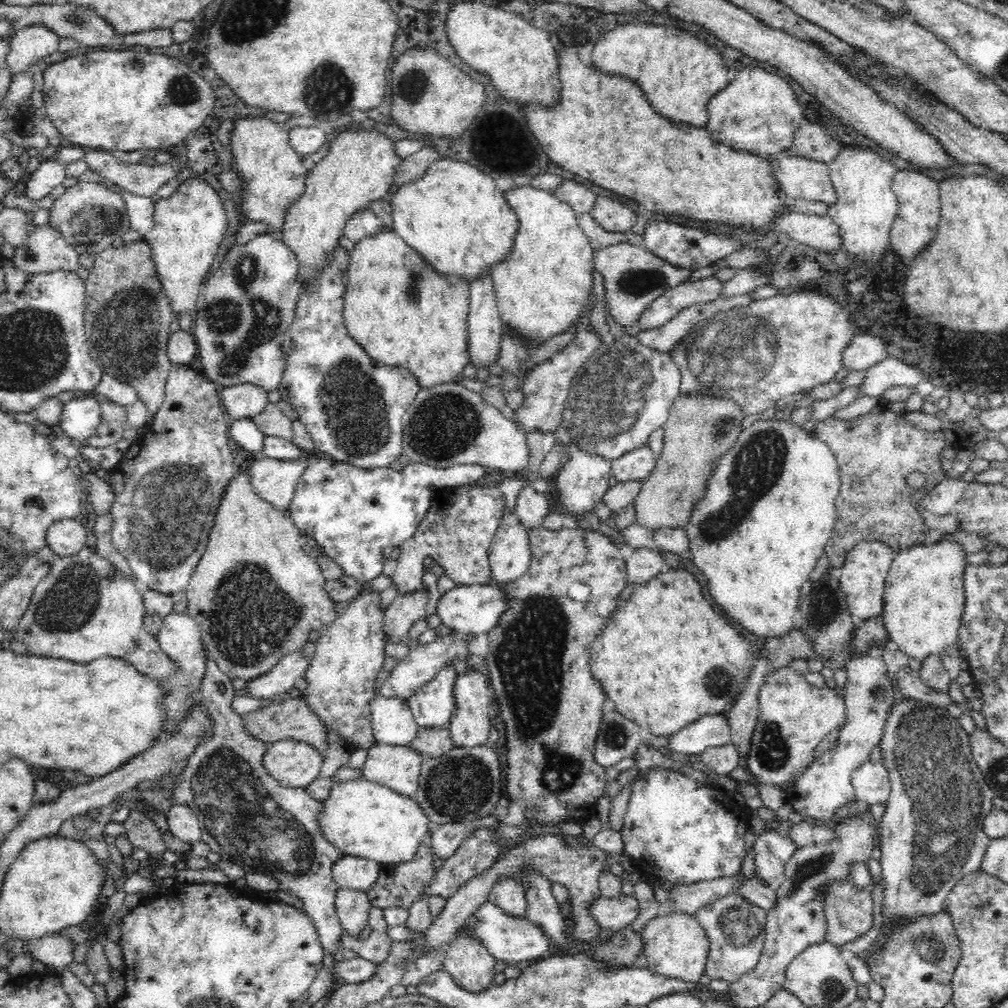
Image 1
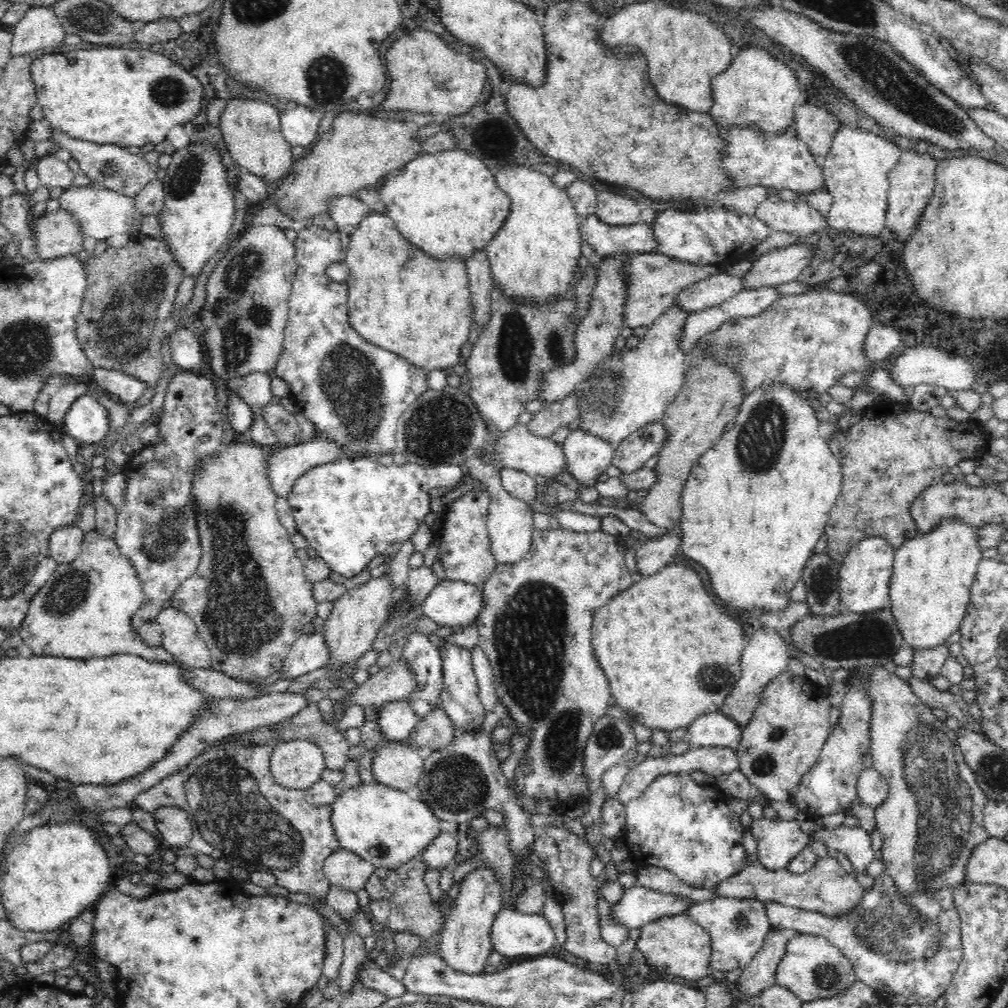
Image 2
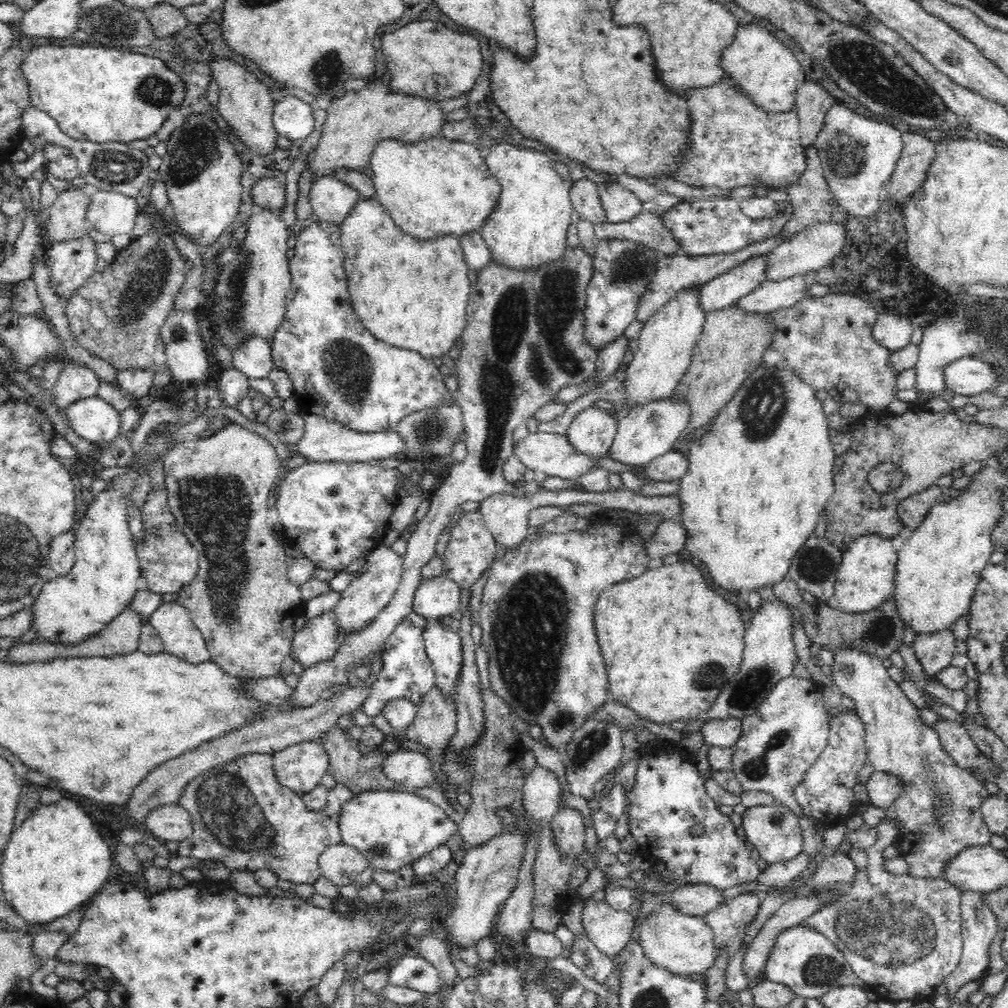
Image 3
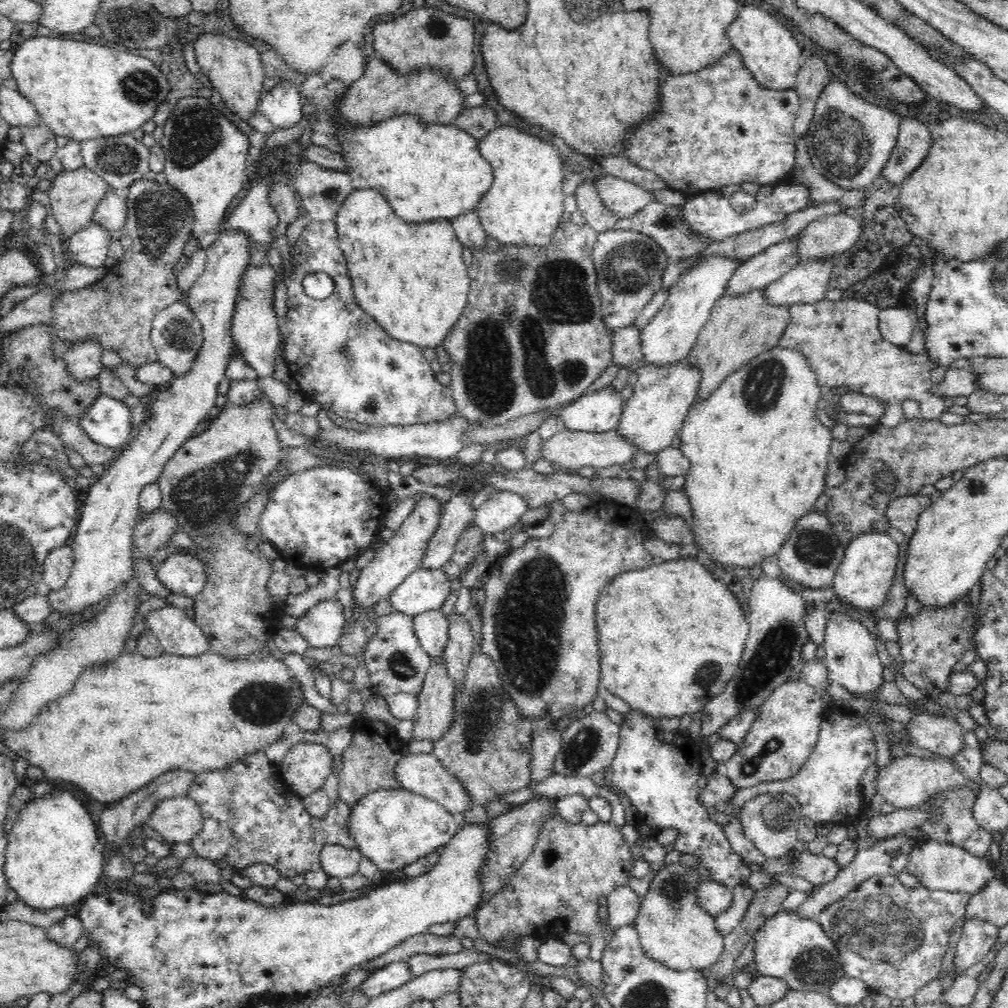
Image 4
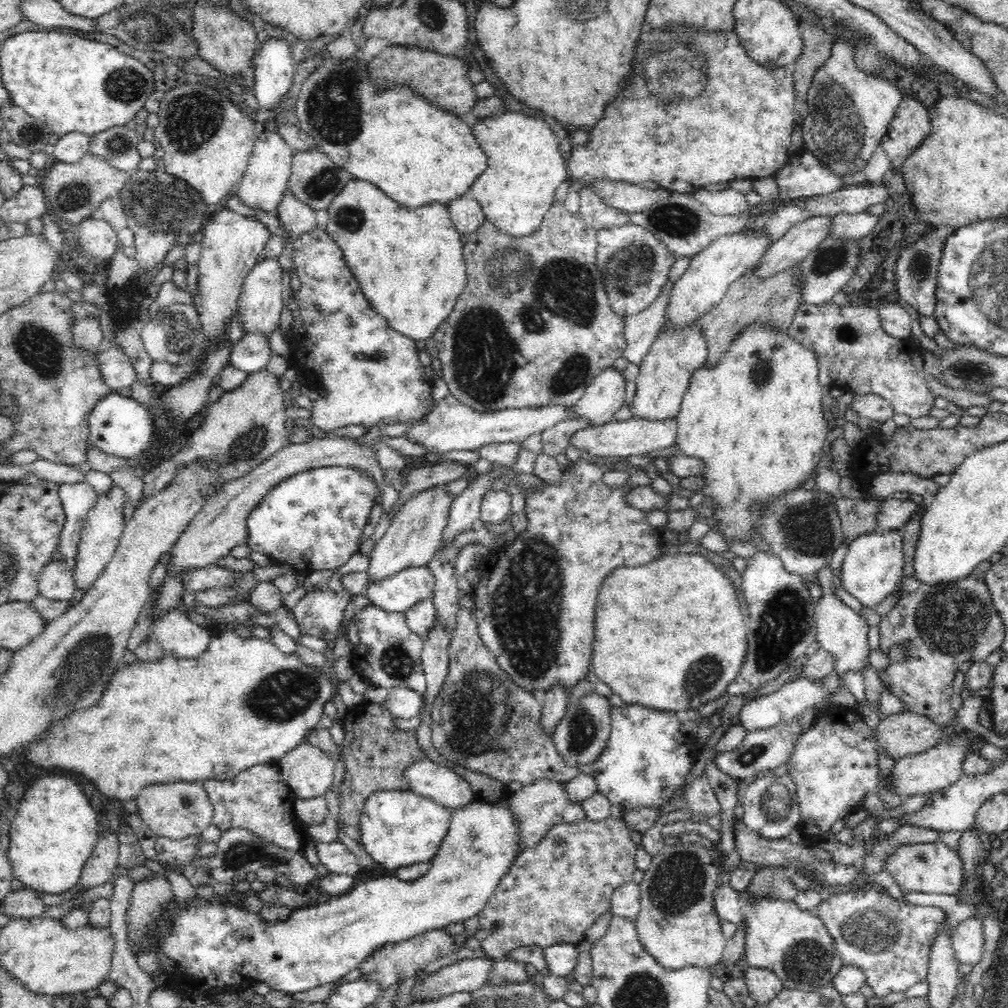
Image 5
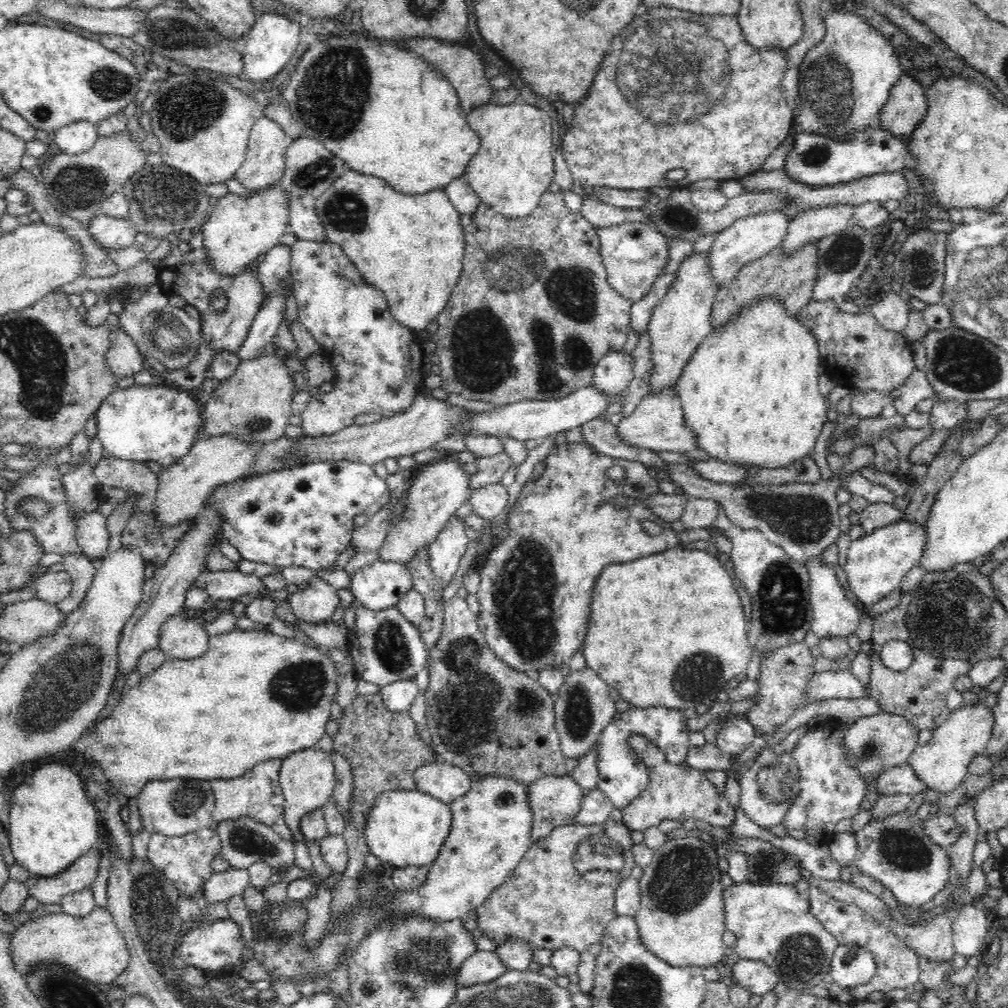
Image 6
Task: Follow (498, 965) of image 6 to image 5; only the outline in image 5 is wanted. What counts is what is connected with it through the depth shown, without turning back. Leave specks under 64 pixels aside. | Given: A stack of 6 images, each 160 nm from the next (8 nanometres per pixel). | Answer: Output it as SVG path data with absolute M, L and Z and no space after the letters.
M488 956L466 958L442 967L424 984L413 988L413 998L442 998L454 992L474 992L490 982L494 960Z

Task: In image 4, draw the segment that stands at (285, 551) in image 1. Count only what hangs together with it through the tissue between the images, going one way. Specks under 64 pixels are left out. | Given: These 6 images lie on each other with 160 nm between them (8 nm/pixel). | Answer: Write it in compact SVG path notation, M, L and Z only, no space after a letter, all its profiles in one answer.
M261 392L260 397L250 400L249 404L224 406L212 424L200 434L189 438L168 460L156 484L162 494L163 507L172 512L179 522L179 530L184 531L196 543L197 556L207 564L208 580L205 588L197 594L195 600L195 624L205 632L210 641L211 650L228 658L244 658L254 652L267 650L266 638L272 639L279 629L278 618L287 611L287 602L274 602L270 599L266 584L272 574L270 559L258 551L261 540L244 537L236 533L230 524L236 516L236 510L261 488L268 474L276 468L283 458L283 448L278 433L273 426L275 406Z

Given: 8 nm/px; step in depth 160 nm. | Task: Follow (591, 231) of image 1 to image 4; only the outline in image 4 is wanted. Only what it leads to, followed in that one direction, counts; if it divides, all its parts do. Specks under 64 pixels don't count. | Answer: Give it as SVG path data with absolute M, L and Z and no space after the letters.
M656 200L647 204L642 210L639 210L634 216L620 218L615 228L632 229L643 232L653 238L664 252L669 256L670 261L678 259L687 259L691 256L700 254L710 243L714 242L711 238L706 238L697 232L694 232L687 226L683 219L680 205L668 205Z

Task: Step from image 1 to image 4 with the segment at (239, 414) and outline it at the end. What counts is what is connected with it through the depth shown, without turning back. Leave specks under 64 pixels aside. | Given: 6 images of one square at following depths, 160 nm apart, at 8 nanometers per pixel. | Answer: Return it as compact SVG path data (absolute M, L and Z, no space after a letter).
M269 262L261 266L250 266L246 269L237 296L232 323L232 334L235 346L240 349L244 359L257 373L258 379L274 378L276 350L280 342L279 318L274 311L273 298L276 269Z

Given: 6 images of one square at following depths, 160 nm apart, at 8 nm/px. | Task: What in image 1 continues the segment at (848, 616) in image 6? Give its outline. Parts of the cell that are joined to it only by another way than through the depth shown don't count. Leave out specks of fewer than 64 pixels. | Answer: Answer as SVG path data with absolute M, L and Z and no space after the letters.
M903 694L899 699L894 698L893 710L890 712L889 719L886 720L885 731L882 732L879 747L881 752L880 762L885 765L886 771L889 772L890 796L885 802L885 813L881 820L882 856L880 863L882 864L882 879L886 887L884 892L884 926L878 940L875 940L875 950L881 950L884 947L886 939L892 934L893 928L902 920L912 920L925 915L936 915L945 909L945 902L950 892L955 888L955 884L958 884L964 876L968 876L980 869L982 860L985 859L987 847L991 842L991 839L984 833L983 823L985 816L989 814L994 806L992 800L995 797L993 789L990 788L988 781L985 779L985 775L982 774L981 769L978 768L976 761L973 759L973 753L969 748L969 734L962 729L960 722L957 721L957 718L952 717L947 709L938 708L935 704L916 702Z

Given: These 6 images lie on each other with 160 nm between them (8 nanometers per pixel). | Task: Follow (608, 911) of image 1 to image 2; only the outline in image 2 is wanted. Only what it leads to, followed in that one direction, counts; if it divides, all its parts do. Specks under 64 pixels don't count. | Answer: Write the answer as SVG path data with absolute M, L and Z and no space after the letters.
M635 885L625 890L624 897L615 906L615 920L628 926L628 928L642 928L664 916L675 916L687 913L692 905L698 904L694 899L680 897L674 893L663 894L653 889Z

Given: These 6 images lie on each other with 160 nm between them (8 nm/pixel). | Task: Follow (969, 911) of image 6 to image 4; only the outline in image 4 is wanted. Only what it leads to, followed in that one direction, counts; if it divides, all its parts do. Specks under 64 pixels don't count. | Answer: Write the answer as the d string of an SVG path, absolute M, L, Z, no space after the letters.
M970 919L964 923L954 953L954 963L958 972L964 973L984 960L998 940L999 929L980 919Z

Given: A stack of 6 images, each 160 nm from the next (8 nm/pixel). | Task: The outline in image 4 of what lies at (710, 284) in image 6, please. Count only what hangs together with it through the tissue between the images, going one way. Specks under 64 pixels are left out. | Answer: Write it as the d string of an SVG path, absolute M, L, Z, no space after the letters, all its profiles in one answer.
M685 359L666 365L654 365L654 363L645 362L637 375L638 380L633 387L634 394L624 403L622 418L617 428L622 436L637 446L637 450L659 453L664 448L670 447L672 438L682 429L684 418L687 416L694 398L699 394L702 371L698 369L698 365L692 365L690 361Z

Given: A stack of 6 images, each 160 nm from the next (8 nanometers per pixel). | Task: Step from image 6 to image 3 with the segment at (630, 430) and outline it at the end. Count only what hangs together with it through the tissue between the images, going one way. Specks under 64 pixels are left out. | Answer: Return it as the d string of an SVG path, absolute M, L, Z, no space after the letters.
M536 432L530 433L525 439L520 441L515 448L515 455L523 461L523 464L531 468L539 476L557 476L561 479L577 481L580 476L586 474L592 467L595 466L604 457L611 457L610 451L604 456L590 456L583 452L578 452L572 444L570 444L567 434Z

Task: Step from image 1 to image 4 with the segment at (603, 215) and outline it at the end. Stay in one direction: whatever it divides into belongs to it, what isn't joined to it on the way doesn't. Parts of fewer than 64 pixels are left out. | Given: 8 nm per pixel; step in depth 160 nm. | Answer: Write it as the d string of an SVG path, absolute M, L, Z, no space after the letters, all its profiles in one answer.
M603 176L594 183L603 203L619 218L634 216L647 204L657 200L654 191L617 176Z

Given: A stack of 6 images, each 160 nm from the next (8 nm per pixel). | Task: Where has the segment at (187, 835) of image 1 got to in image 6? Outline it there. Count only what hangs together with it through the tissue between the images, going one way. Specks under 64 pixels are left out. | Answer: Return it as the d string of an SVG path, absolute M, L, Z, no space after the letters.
M154 778L136 798L143 827L153 834L181 836L209 828L213 822L215 796L209 781Z

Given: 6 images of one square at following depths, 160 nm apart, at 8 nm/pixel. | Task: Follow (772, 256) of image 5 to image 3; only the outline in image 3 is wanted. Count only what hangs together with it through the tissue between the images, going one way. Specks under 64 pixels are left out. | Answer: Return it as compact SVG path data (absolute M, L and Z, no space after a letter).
M762 254L732 267L726 274L708 281L700 291L702 308L709 313L712 310L722 310L728 308L728 306L737 304L743 296L750 294L767 280L767 266L768 254Z

